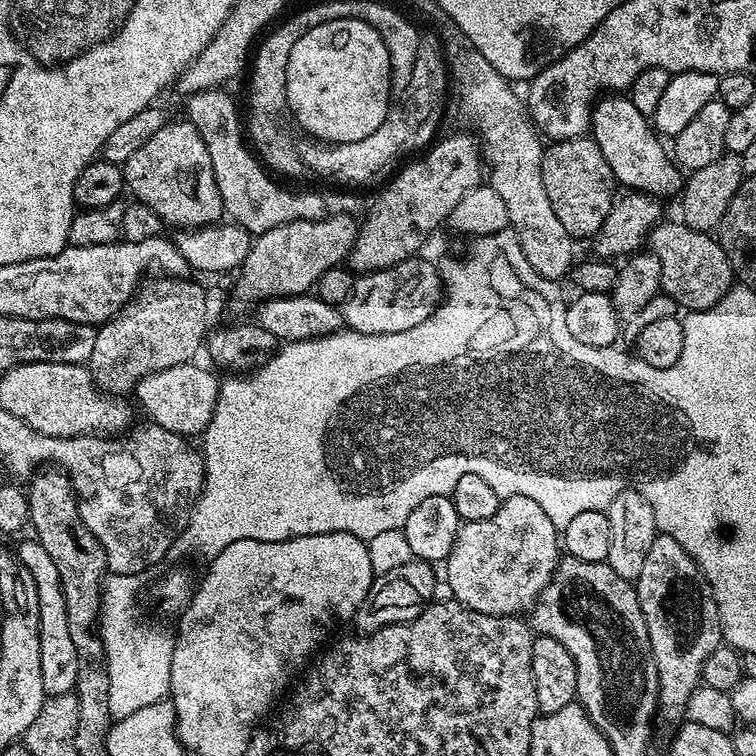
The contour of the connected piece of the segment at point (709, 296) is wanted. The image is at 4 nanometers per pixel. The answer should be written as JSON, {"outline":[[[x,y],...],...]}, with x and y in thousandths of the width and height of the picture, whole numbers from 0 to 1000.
{"outline":[[[874,294],[857,308],[854,328],[870,344],[877,390],[892,394],[901,409],[930,413],[933,407],[948,402],[970,380],[971,356],[963,335],[955,331],[951,316],[935,307],[909,302],[903,294]]]}

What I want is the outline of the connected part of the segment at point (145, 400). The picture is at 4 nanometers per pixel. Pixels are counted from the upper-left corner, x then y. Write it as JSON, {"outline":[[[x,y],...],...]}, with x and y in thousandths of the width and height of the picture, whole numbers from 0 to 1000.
{"outline":[[[261,479],[225,484],[213,492],[188,500],[177,515],[177,524],[185,528],[190,545],[200,560],[218,566],[245,579],[263,578],[275,565],[283,548],[283,537],[291,525],[292,504],[286,503],[287,493],[279,485],[269,487]]]}

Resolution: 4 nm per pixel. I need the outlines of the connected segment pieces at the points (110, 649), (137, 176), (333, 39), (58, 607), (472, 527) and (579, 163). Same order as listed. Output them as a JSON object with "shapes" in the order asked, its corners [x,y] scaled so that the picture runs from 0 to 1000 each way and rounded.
{"shapes":[[[[144,761],[135,774],[130,840],[138,851],[143,890],[143,938],[149,954],[188,939],[188,934],[210,931],[225,917],[228,852],[212,836],[175,831],[175,803],[185,783],[187,769],[179,762]]],[[[238,156],[234,164],[218,161],[214,172],[188,188],[161,221],[168,253],[175,253],[184,269],[196,270],[218,298],[229,296],[237,304],[274,302],[298,284],[272,188],[247,157]]],[[[481,26],[426,29],[415,34],[415,40],[405,40],[405,45],[399,45],[394,56],[389,56],[389,66],[384,69],[382,86],[377,95],[380,146],[407,173],[403,176],[419,187],[433,188],[435,192],[474,188],[495,177],[495,172],[505,167],[516,142],[513,116],[516,118],[517,111],[516,71],[499,37]]],[[[38,712],[26,720],[24,746],[45,765],[48,786],[45,792],[50,796],[50,833],[53,835],[53,876],[56,878],[56,907],[60,922],[81,921],[95,915],[103,897],[103,876],[98,860],[98,844],[93,844],[93,828],[87,828],[87,796],[79,774],[79,761],[66,743],[66,733],[52,714]]],[[[673,656],[648,685],[616,688],[610,692],[601,722],[590,742],[593,778],[604,799],[649,815],[683,815],[687,804],[702,806],[706,795],[720,782],[743,735],[738,700],[722,685],[722,675],[706,659]]],[[[776,179],[726,189],[716,209],[716,238],[731,282],[757,315],[787,313],[817,259],[817,245],[807,225],[807,214],[796,209],[796,198],[791,198],[788,187]]]]}

